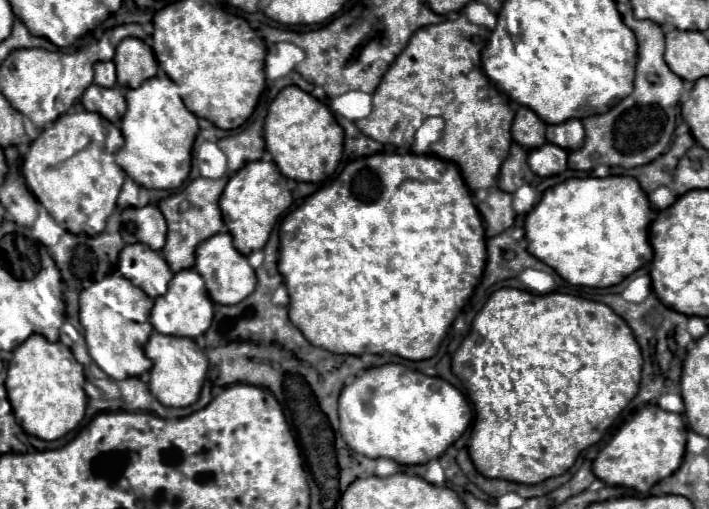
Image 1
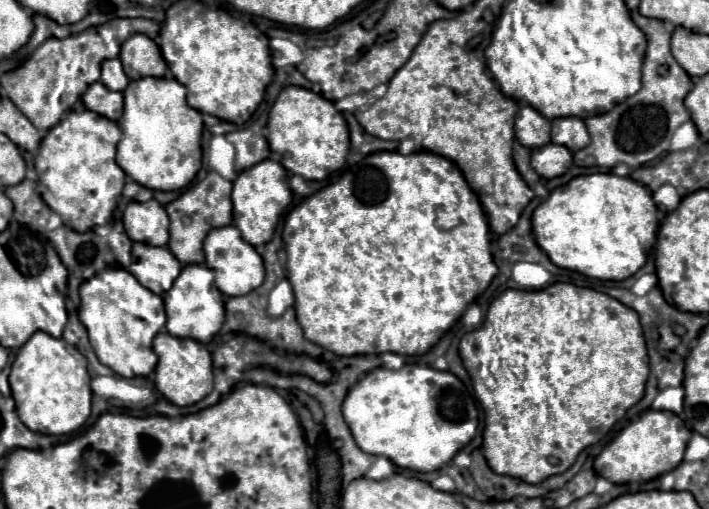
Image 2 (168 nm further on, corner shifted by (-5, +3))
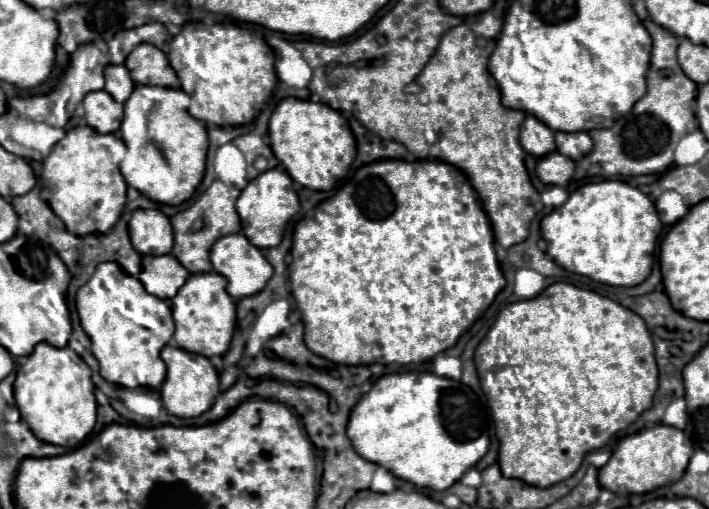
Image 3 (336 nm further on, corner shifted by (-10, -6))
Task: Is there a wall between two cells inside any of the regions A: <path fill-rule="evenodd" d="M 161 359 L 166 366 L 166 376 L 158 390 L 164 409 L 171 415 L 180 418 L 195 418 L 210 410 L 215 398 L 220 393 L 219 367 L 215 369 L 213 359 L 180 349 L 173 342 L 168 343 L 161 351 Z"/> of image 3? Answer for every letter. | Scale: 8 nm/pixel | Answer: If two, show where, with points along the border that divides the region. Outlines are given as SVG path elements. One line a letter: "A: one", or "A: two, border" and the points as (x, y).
A: one

